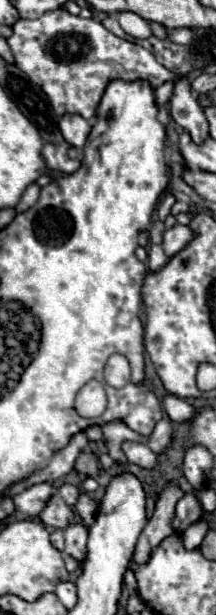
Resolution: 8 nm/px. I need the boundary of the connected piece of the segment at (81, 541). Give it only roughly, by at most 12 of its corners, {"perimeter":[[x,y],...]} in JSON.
{"perimeter":[[72,523],[64,529],[64,553],[82,561],[86,557],[88,529]]}

